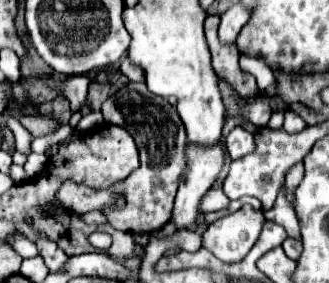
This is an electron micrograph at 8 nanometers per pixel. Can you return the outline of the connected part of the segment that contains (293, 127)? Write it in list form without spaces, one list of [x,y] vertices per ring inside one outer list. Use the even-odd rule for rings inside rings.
[[[286,111],[284,113],[284,129],[288,131],[288,133],[298,133],[298,131],[302,131],[306,127],[306,121],[296,113],[294,115],[294,111]]]

